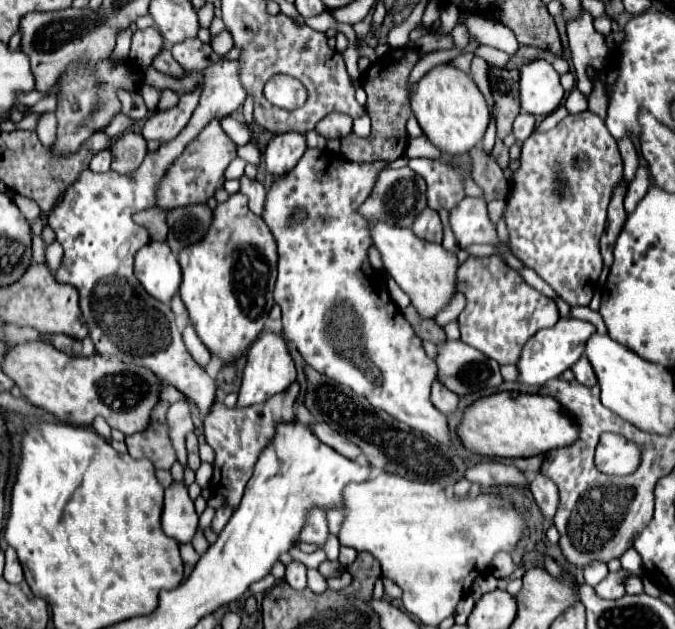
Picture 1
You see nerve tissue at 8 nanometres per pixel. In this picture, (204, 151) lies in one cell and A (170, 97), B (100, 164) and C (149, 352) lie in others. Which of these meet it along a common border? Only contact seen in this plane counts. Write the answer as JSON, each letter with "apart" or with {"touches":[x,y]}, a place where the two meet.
{"A":"apart","B":"apart","C":{"touches":[178,158]}}

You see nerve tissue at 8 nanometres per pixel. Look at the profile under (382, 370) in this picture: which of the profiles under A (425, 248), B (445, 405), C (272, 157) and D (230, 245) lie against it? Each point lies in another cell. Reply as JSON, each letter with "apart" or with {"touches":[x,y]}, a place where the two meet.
{"A":{"touches":[369,233]},"B":{"touches":[432,402]},"C":{"touches":[293,167]},"D":{"touches":[277,255]}}

